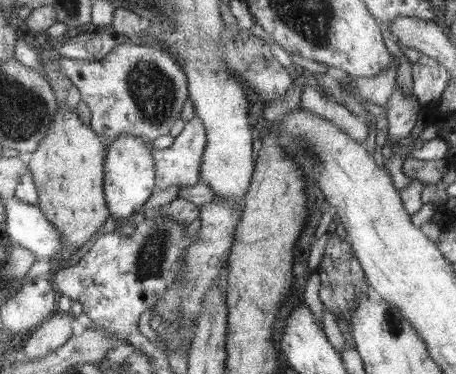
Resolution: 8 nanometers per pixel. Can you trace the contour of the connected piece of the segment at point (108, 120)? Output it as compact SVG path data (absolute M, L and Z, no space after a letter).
M118 41L111 52L98 60L71 60L65 57L58 58L59 70L78 88L81 100L88 105L91 113L91 128L104 138L113 140L119 135L133 135L153 141L160 135L171 133L173 123L180 117L182 105L189 96L186 74L174 58L164 50L154 47L140 47L128 45L128 42Z

